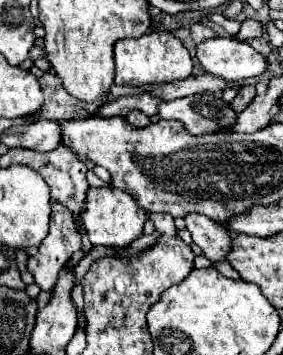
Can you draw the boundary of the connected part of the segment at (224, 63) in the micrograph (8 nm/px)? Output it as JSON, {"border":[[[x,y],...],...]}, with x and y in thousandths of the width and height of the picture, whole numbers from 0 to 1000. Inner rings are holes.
{"border":[[[749,104],[693,132],[721,200],[792,228],[862,228],[940,200],[940,166],[827,104]]]}

